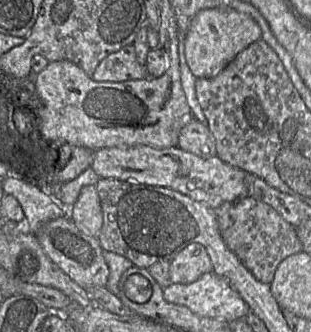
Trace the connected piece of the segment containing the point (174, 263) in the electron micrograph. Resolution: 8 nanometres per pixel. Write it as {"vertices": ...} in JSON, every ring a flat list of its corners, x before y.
{"vertices":[[190,243,171,260,169,276,171,283,189,284,212,271,206,248,200,243]]}

